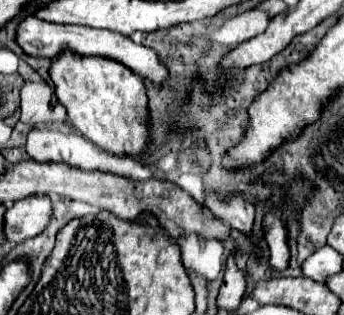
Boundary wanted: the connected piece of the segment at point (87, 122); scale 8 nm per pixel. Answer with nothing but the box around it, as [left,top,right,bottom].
[50,50,148,154]

